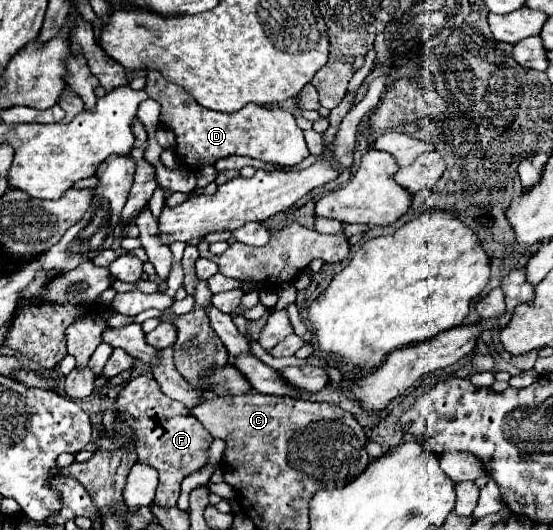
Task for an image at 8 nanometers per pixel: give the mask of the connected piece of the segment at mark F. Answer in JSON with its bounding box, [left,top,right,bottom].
[113,374,213,508]

